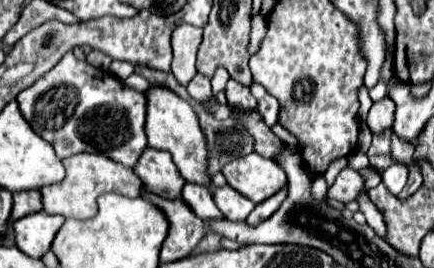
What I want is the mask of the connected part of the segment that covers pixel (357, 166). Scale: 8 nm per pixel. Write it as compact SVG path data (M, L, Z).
M359 150L348 155L347 159L348 167L351 167L355 170L360 170L362 168L369 166L368 156Z

